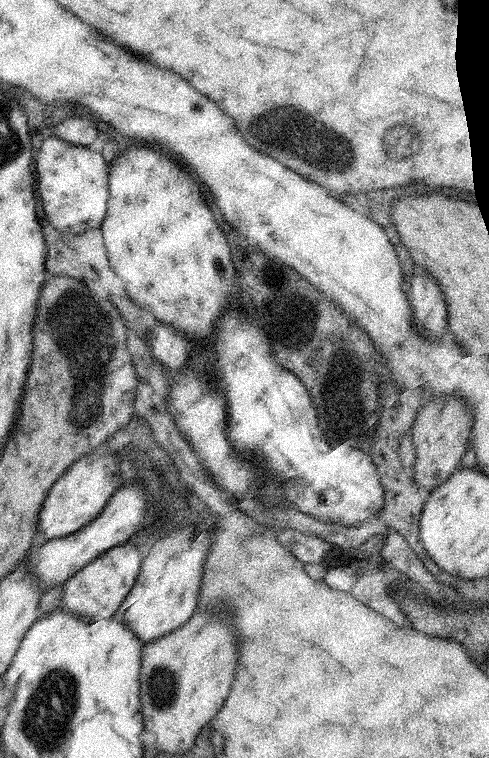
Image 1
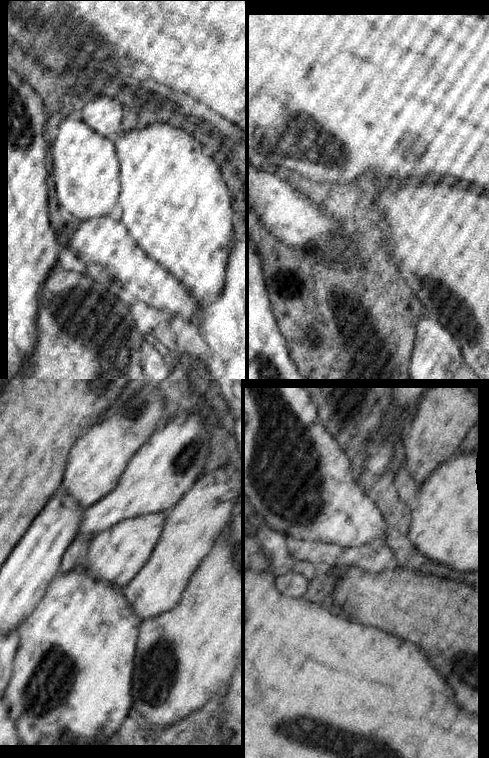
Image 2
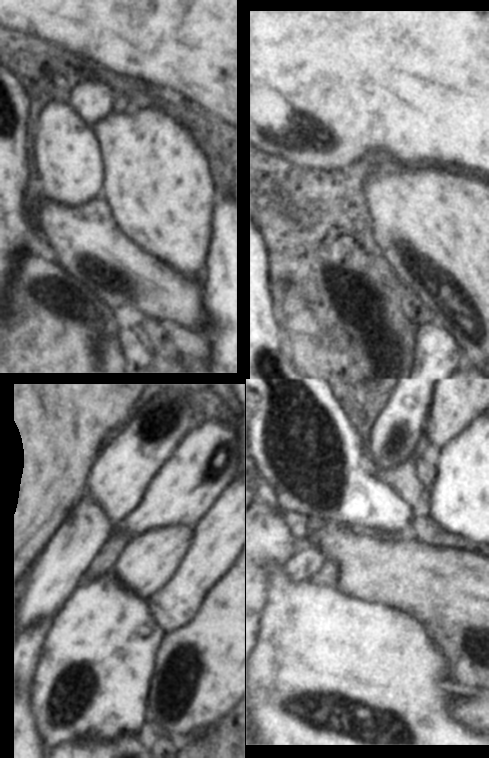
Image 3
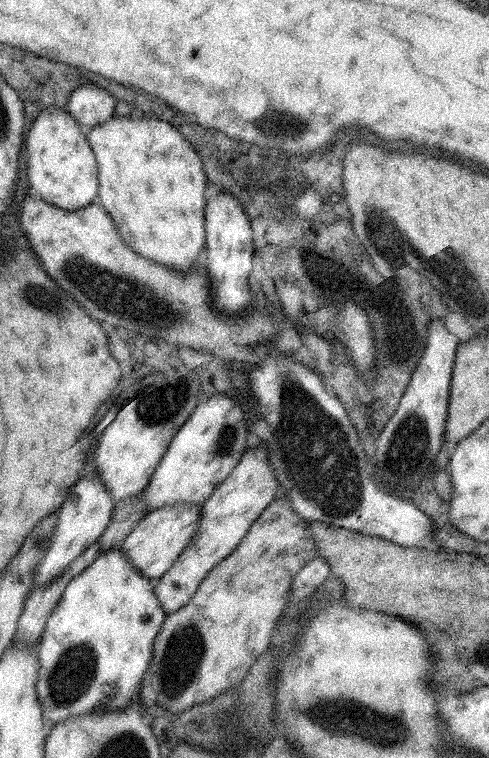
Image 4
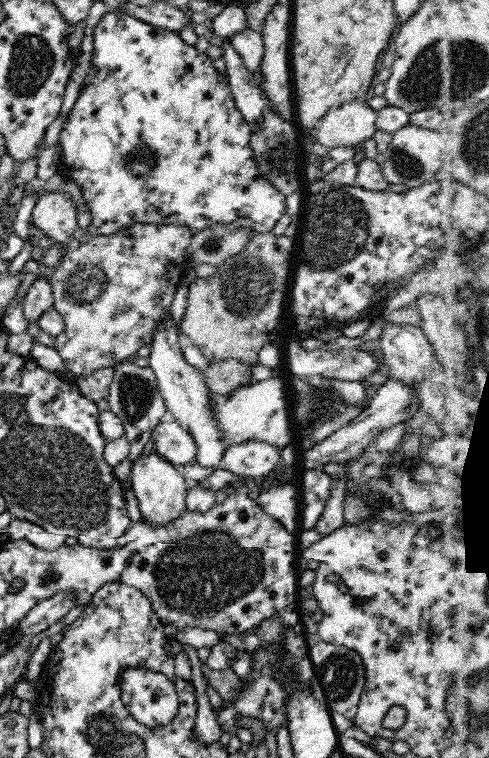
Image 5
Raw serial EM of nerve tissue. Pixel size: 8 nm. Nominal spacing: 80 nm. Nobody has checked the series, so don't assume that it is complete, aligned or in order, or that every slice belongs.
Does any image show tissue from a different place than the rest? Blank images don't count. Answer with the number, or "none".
5

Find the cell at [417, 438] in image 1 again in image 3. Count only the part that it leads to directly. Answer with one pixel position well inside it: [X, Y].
[467, 382]

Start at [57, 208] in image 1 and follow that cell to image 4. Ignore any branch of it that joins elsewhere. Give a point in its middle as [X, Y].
[62, 171]

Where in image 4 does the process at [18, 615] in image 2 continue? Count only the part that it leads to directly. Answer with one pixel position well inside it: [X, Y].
[85, 515]

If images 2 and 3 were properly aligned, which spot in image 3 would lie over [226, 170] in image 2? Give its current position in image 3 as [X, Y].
[210, 163]

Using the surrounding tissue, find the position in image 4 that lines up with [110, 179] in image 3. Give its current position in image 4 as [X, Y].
[107, 193]

